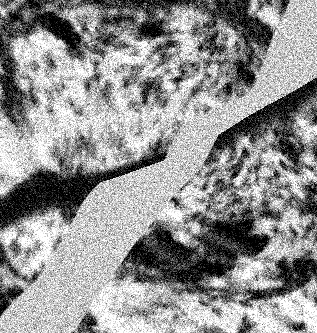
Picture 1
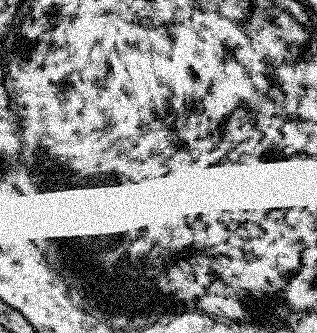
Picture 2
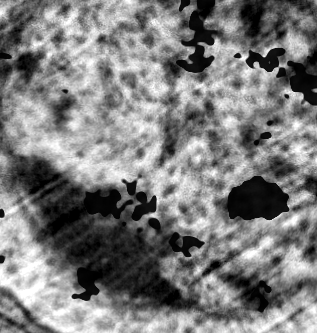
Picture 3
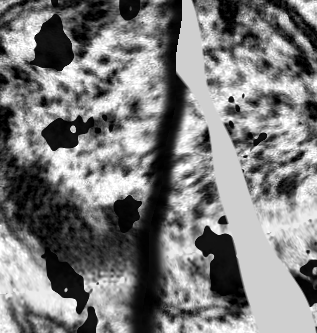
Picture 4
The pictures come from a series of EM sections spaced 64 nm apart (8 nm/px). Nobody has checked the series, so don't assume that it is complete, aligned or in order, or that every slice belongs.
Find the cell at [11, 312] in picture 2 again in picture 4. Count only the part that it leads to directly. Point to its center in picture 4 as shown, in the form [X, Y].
[49, 330]

